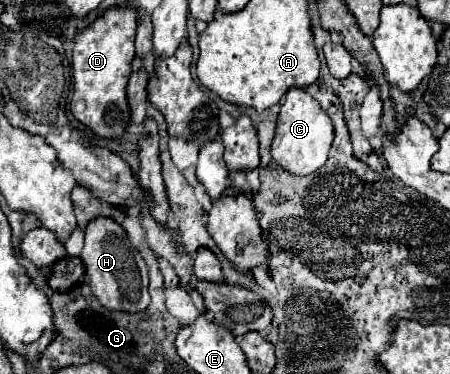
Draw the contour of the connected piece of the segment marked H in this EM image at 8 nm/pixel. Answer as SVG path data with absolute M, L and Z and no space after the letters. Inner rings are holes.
M98 217L88 223L86 243L80 259L86 265L88 283L92 287L94 297L108 311L124 311L124 313L142 313L150 303L148 295L148 271L142 255L130 245L126 231L110 217Z

